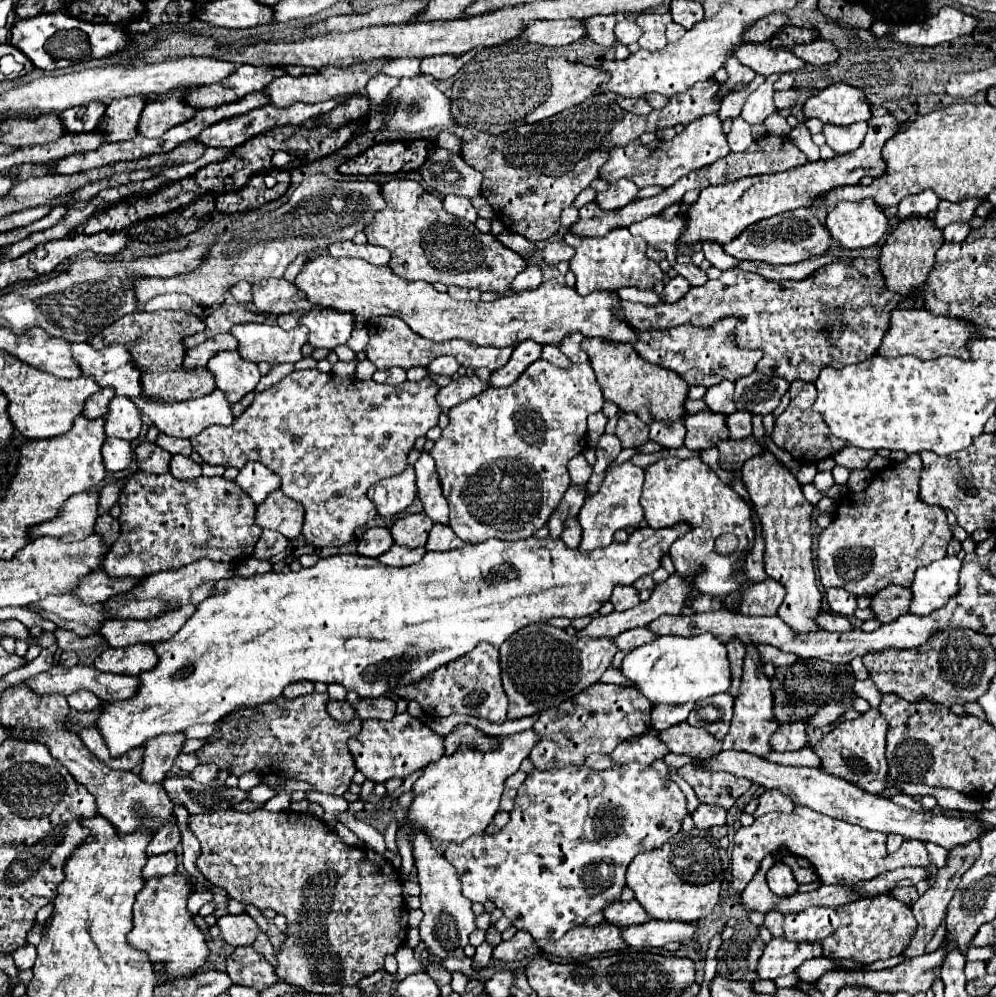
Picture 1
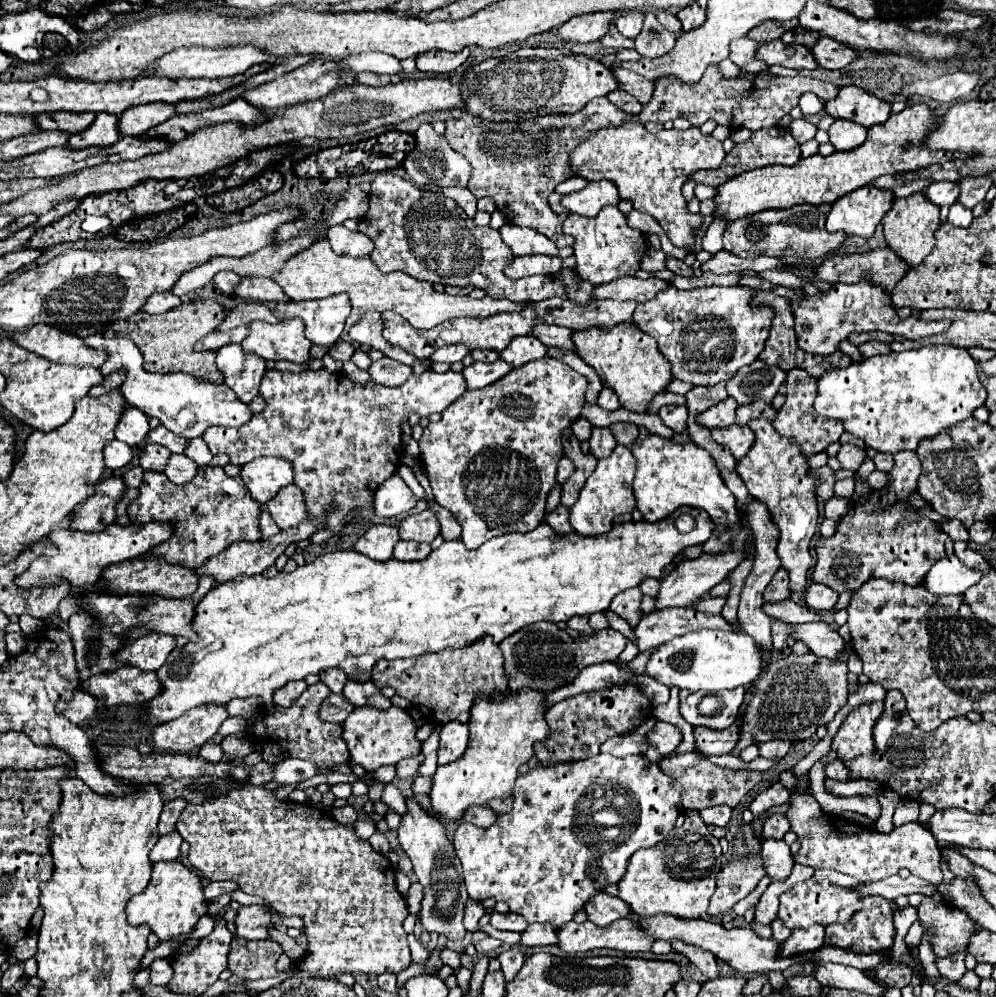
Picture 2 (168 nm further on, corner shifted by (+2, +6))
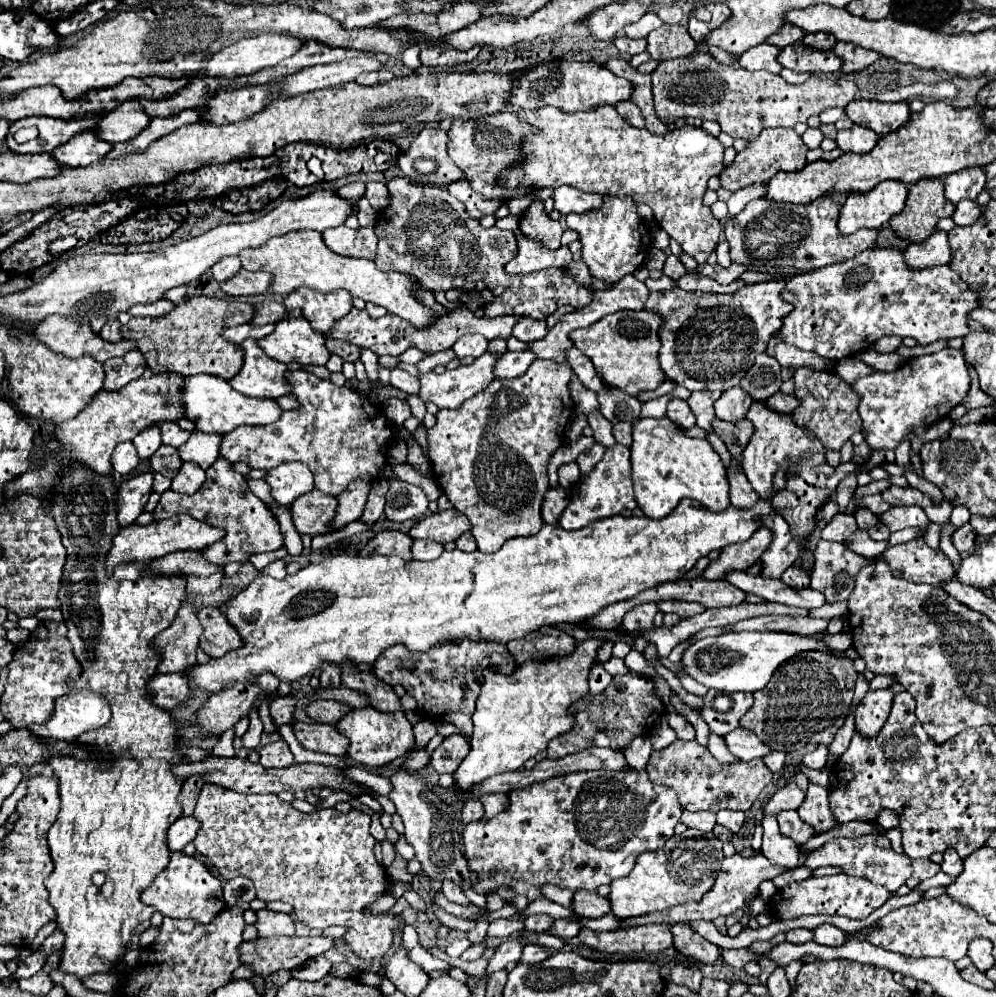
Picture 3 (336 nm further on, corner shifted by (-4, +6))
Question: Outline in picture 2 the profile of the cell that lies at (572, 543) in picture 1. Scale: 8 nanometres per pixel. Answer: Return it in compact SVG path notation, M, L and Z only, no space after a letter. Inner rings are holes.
M557 505L553 511L549 511L545 515L545 523L551 525L555 531L561 533L569 533L573 527L569 527L569 507L565 505Z

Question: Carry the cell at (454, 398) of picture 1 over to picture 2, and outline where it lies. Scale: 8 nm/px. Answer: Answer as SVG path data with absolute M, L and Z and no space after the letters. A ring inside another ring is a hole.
M497 359L493 363L473 363L473 365L465 367L463 375L467 379L469 389L483 389L483 387L499 381L501 377L505 377L511 369L513 369L511 363Z

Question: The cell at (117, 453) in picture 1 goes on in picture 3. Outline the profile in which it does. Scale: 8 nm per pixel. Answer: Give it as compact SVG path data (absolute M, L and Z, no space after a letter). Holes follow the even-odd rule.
M119 443L111 455L111 463L113 463L113 469L121 475L127 475L129 471L133 471L139 463L139 455L133 447L133 443Z

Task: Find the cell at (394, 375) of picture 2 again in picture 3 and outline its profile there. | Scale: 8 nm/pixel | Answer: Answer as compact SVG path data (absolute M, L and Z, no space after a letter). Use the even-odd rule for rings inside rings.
M393 369L391 383L393 383L394 387L409 395L417 394L420 389L419 379L402 369Z

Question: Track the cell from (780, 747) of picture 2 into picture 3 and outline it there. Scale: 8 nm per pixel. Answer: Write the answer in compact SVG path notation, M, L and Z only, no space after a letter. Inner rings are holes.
M771 751L769 755L763 757L763 761L765 761L765 765L775 773L775 771L779 771L779 769L783 767L783 763L785 763L785 753L783 753L783 751Z

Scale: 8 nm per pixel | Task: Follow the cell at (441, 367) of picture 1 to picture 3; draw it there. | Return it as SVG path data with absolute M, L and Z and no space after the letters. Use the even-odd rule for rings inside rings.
M463 335L463 339L459 339L451 349L459 359L481 357L487 351L487 339L483 339L483 335Z

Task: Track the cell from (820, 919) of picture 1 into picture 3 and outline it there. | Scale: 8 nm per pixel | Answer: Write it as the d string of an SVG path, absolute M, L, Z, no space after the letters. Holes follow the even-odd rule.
M845 873L829 877L809 877L801 883L791 883L785 889L779 889L769 903L769 913L777 919L795 919L801 915L843 915L849 919L865 919L875 909L879 909L889 899L889 891L877 883L871 883L861 877L851 877Z

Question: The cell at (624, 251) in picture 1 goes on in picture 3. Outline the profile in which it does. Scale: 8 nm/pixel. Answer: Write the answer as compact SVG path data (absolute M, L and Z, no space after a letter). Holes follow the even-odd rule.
M607 195L601 209L583 215L567 215L567 227L579 233L579 241L583 243L583 261L589 267L589 273L609 285L639 269L645 263L645 255L651 247L651 231L639 217L637 207L629 197L619 199Z

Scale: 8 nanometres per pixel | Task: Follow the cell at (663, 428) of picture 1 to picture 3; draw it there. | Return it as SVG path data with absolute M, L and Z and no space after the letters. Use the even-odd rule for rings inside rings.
M671 399L669 401L669 405L667 405L667 417L675 425L679 425L683 429L689 429L689 427L695 425L695 415L691 413L687 401L681 401L681 399Z

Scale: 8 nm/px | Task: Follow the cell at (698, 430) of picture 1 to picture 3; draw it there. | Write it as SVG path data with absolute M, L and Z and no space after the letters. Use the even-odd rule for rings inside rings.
M731 387L723 391L723 395L715 401L715 413L723 421L737 423L747 415L751 403L753 399L741 387Z

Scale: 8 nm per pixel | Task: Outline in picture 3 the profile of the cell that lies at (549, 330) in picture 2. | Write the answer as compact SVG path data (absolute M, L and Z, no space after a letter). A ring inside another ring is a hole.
M525 317L517 323L517 327L513 329L513 335L527 343L527 341L537 341L541 337L547 335L547 323L545 321L539 321L539 319L531 319L531 317Z

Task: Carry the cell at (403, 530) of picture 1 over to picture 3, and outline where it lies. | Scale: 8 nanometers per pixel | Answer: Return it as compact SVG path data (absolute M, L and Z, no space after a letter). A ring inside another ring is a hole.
M449 509L449 511L439 511L439 513L431 513L423 519L419 519L409 535L411 539L431 539L437 543L447 543L447 541L455 541L461 533L469 531L471 523L469 519L459 513L457 509Z

